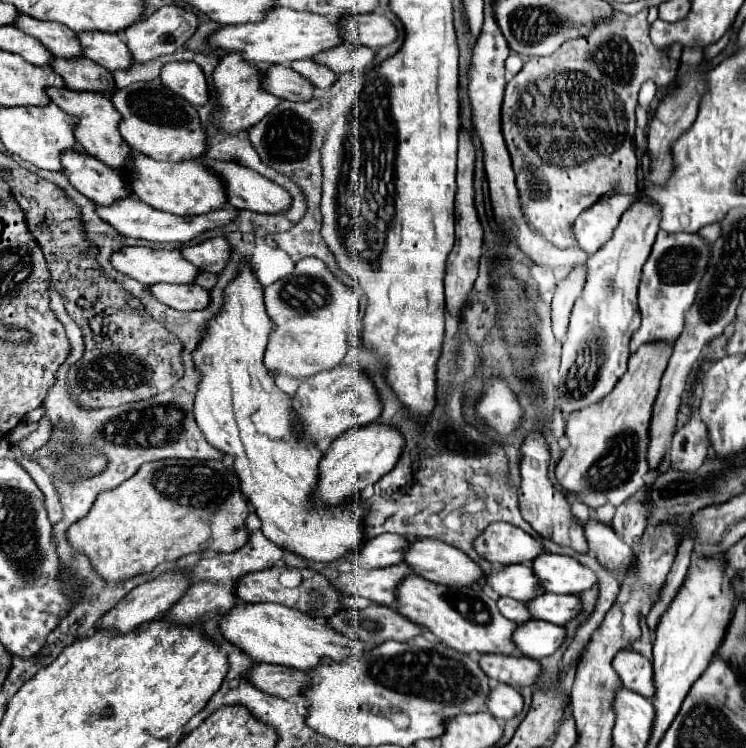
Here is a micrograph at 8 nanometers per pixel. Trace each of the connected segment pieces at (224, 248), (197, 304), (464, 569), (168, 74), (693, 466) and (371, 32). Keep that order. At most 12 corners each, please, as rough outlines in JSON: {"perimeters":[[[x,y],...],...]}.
{"perimeters":[[[226,237],[182,249],[198,269],[222,273],[232,245]],[[158,283],[150,291],[178,311],[208,307],[210,293],[196,285]],[[410,543],[404,561],[428,581],[478,587],[486,575],[460,549]],[[168,63],[162,83],[192,105],[208,103],[196,63]],[[696,415],[674,431],[672,469],[708,457],[708,427]],[[382,13],[344,17],[348,39],[372,49],[398,37]]]}

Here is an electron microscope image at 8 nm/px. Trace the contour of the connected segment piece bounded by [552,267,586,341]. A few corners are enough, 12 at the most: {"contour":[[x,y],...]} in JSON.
{"contour":[[578,267],[558,285],[552,301],[552,329],[566,337],[576,297],[586,281],[586,267]]}

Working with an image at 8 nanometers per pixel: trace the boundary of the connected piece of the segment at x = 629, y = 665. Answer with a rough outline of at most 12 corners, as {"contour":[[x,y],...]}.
{"contour":[[634,649],[614,657],[624,687],[654,695],[652,663]]}

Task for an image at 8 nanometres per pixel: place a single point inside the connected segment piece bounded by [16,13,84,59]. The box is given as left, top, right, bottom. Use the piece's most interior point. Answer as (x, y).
(63, 42)

